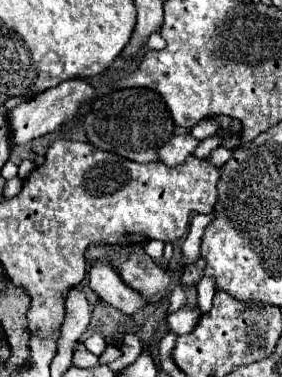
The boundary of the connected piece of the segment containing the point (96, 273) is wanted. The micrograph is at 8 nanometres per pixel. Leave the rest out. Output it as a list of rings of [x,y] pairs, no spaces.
[[[96,262],[89,272],[89,286],[101,300],[123,310],[125,314],[135,314],[145,308],[145,300],[139,292],[131,290],[121,282],[120,275],[108,265],[108,262]]]

